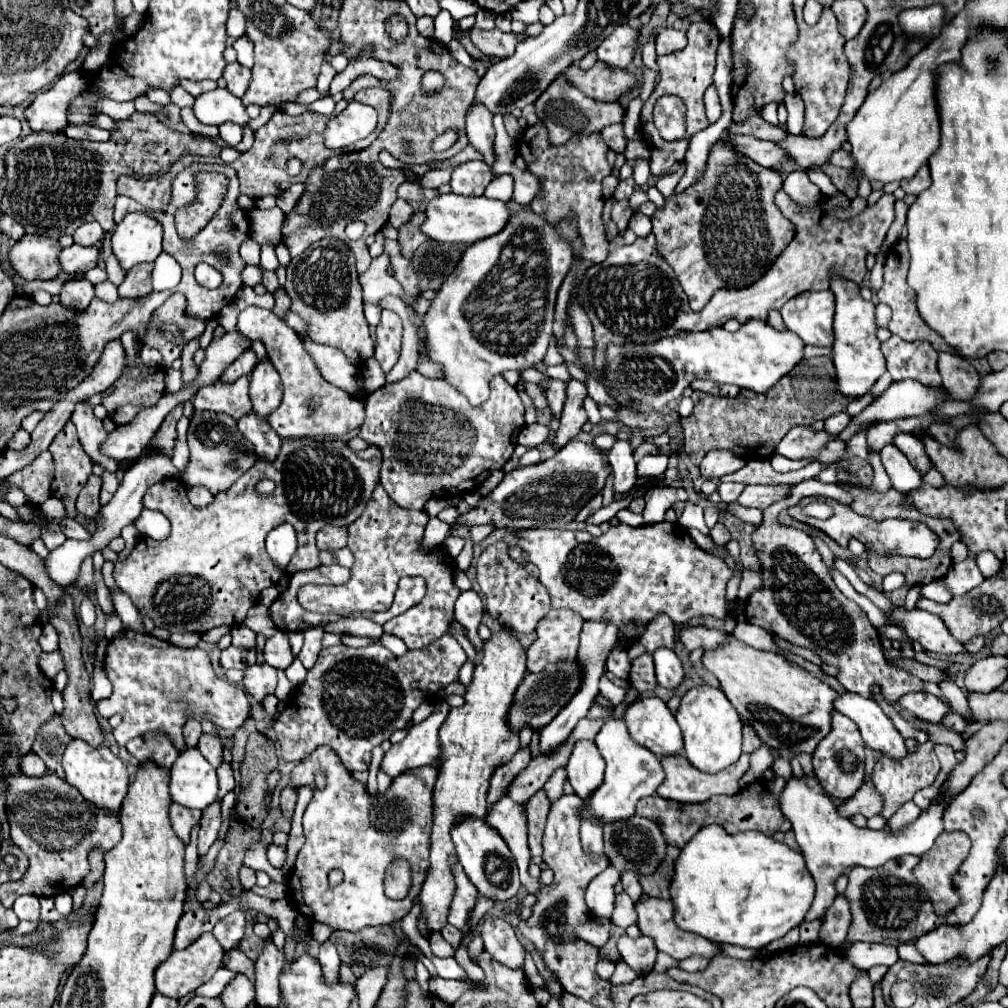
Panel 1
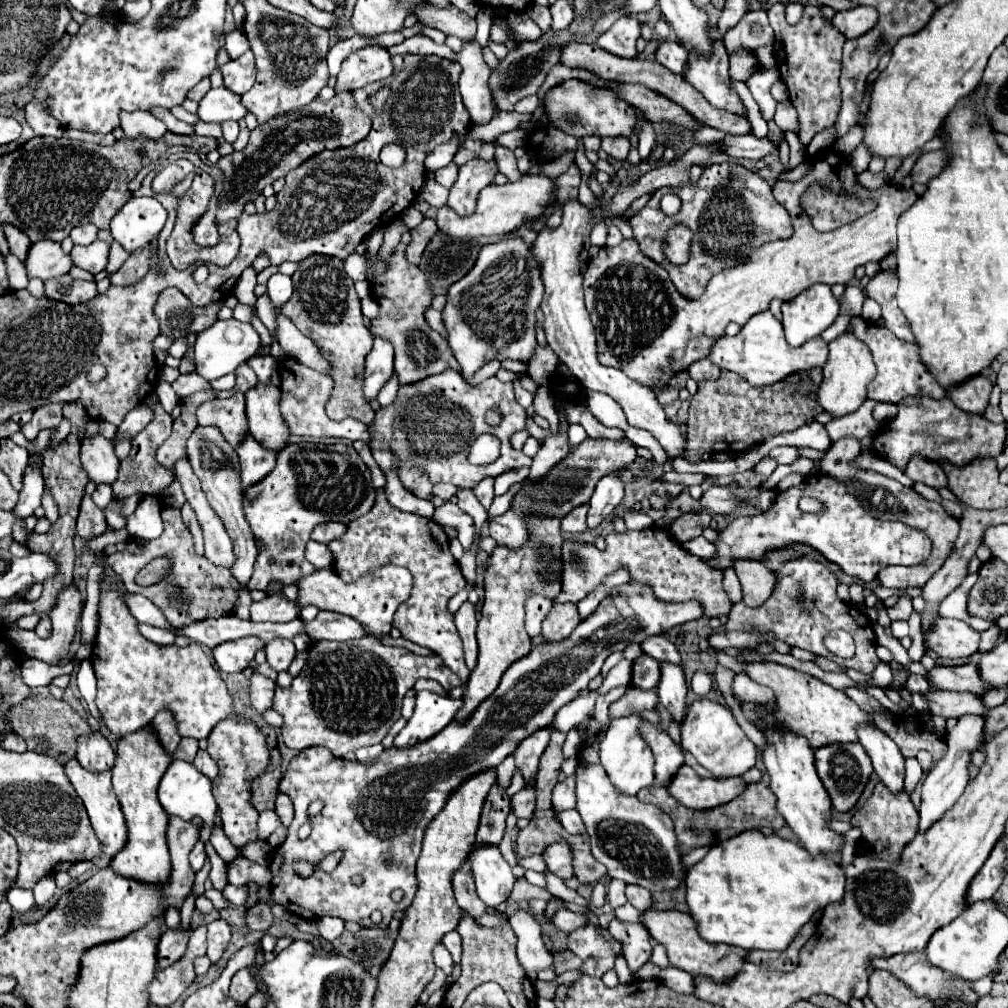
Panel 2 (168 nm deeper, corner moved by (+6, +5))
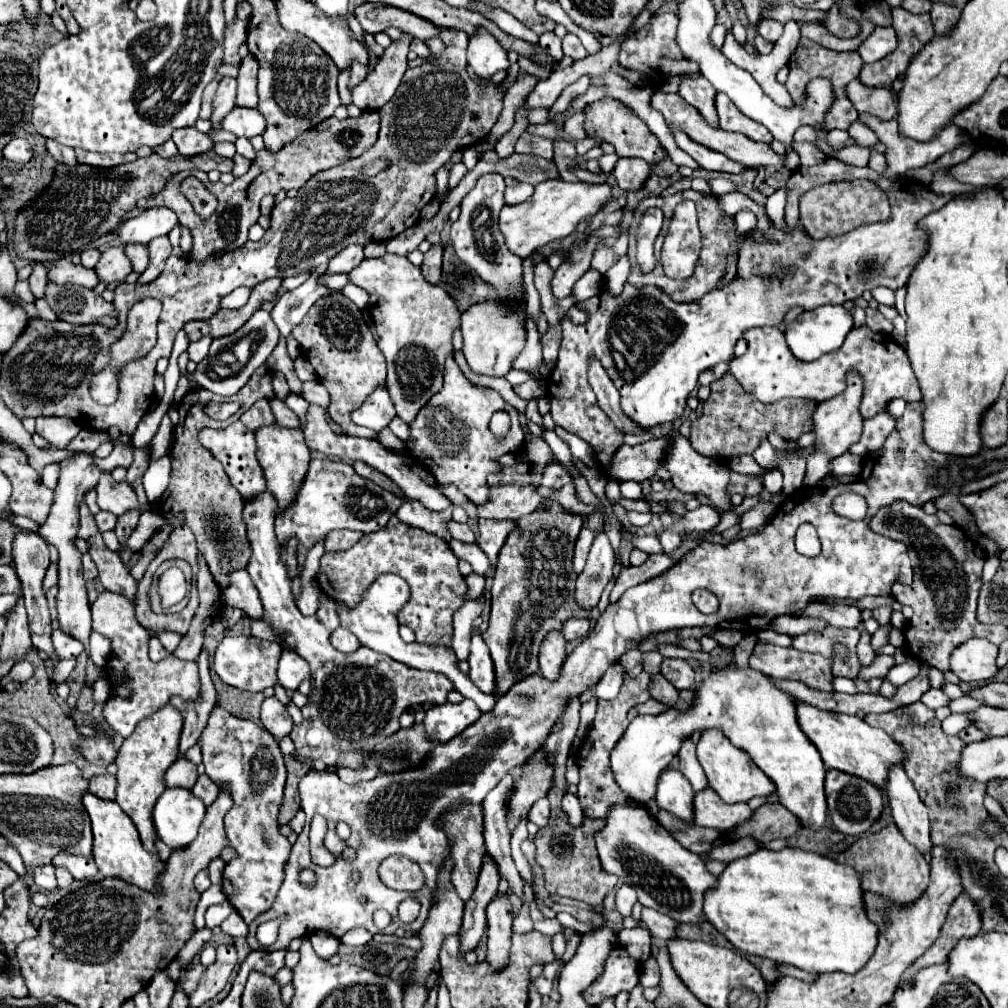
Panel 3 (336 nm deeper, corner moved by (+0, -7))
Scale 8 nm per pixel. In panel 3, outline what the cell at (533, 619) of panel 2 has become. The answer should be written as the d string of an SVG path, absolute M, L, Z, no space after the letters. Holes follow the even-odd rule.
M550 630L542 644L540 644L540 674L548 680L556 678L556 674L560 672L560 666L566 658L566 640L560 634L560 630Z

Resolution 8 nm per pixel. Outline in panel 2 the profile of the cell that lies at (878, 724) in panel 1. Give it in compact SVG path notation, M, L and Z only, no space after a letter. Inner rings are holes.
M872 724L862 726L858 730L858 738L872 758L876 776L892 794L900 794L904 790L904 758L898 746Z

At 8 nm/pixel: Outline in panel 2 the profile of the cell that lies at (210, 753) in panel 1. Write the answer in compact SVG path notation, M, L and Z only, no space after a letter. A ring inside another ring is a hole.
M198 750L198 754L196 754L196 760L192 762L202 774L206 774L206 778L210 778L210 780L214 780L216 776L218 776L218 766L214 764L214 760L210 758L210 754L206 752L206 750Z

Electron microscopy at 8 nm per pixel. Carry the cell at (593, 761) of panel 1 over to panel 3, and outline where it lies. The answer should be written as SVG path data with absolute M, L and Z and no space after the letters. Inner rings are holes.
M610 806L604 828L596 832L596 848L602 870L638 890L642 906L668 914L678 922L704 920L704 890L716 884L716 876L706 870L700 854L684 848L644 806Z

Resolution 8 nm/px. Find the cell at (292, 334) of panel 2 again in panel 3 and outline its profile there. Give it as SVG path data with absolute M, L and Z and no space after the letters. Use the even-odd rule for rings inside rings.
M298 356L298 358L294 360L294 370L296 370L296 374L298 374L298 378L300 378L302 382L316 380L316 370L312 368L312 364L310 364L304 356Z

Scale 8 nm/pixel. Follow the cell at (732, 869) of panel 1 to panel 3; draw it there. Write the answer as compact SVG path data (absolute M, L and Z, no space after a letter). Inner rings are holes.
M792 846L782 850L762 848L730 862L718 876L716 886L704 894L704 916L742 954L768 958L778 964L792 964L800 970L818 974L836 970L854 974L854 970L860 970L872 956L878 942L876 924L866 918L856 870Z

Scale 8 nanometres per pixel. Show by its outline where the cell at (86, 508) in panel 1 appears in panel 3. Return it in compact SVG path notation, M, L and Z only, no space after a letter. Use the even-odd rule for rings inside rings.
M96 532L92 538L88 538L88 546L90 546L88 554L92 556L94 564L98 566L98 578L102 582L102 586L106 590L126 594L130 600L134 600L136 580L130 576L122 558L104 544L102 534Z

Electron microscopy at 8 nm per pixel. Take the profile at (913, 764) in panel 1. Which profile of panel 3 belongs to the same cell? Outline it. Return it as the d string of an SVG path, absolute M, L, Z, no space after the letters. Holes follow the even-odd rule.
M888 824L880 832L858 838L844 854L838 856L838 862L852 866L860 874L864 890L880 894L894 904L908 904L916 900L928 886L930 868L926 856L902 836L896 824Z

